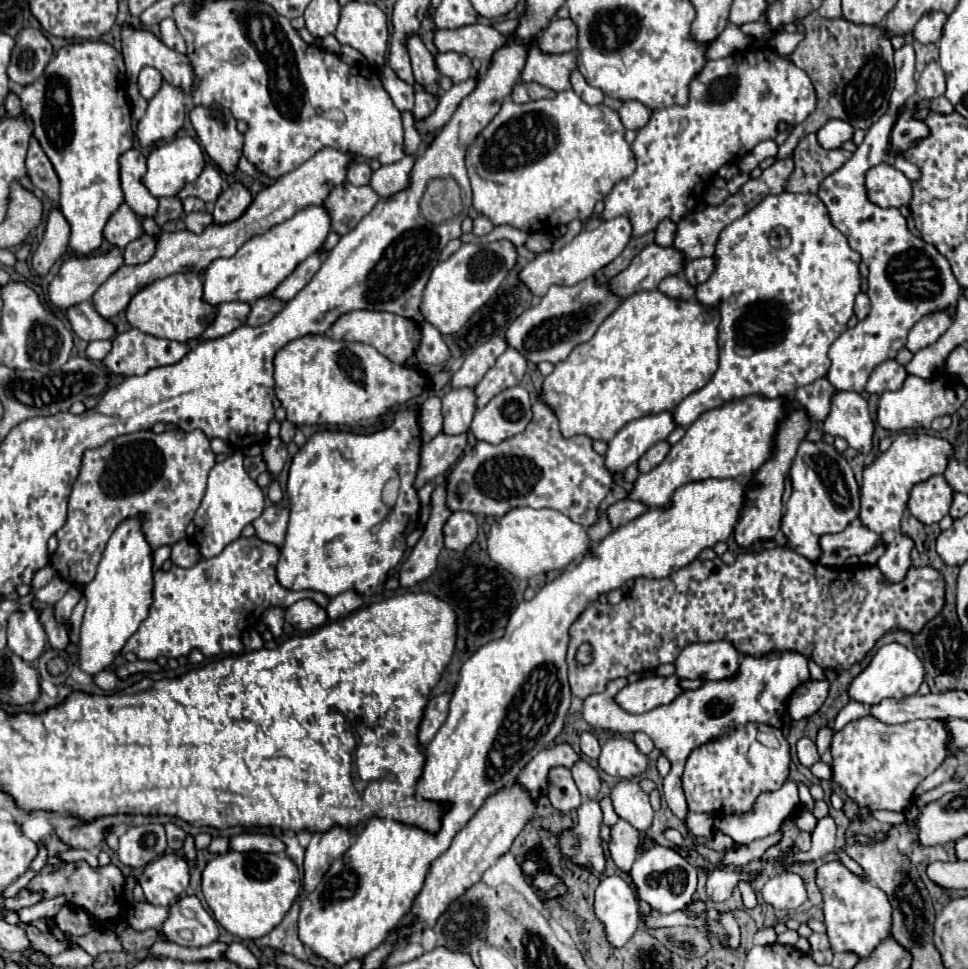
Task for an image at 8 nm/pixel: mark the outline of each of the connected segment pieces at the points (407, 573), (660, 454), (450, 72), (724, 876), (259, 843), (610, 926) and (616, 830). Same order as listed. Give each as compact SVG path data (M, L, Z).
M444 483L432 493L432 515L426 523L424 535L410 551L408 559L400 567L400 587L412 587L418 581L428 579L438 563L438 555L444 545L442 525L450 517L450 511L444 503Z
M660 441L660 443L656 443L654 447L650 447L650 449L640 457L640 461L638 461L640 473L648 473L650 469L658 467L658 465L664 461L664 457L666 457L668 451L670 451L670 443L668 443L668 441Z
M436 53L436 65L440 75L446 75L452 79L452 83L466 81L472 75L472 61L466 55L460 53Z
M714 869L706 881L706 893L714 903L730 899L732 891L736 889L738 881L748 879L742 871L724 871L724 869Z
M240 833L230 839L230 851L262 851L262 853L284 853L286 845L266 833Z
M618 875L604 877L596 889L594 913L604 925L606 939L610 945L620 949L638 929L638 903L628 887Z
M618 821L612 829L612 841L610 841L610 855L620 871L630 871L634 859L638 857L638 839L640 833L626 821Z

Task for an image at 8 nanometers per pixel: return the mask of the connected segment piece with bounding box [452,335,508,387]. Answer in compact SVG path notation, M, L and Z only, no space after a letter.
M493 335L476 347L460 367L458 373L452 377L452 387L474 387L484 377L484 373L494 365L498 355L502 355L508 349L506 337Z

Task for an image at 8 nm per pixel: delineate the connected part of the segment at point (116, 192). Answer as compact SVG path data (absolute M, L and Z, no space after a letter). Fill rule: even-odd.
M86 41L86 43L80 43L80 45L68 45L68 47L62 47L58 51L56 57L50 59L50 63L46 65L44 69L44 75L34 81L32 85L26 85L20 93L20 105L24 109L24 113L28 117L32 117L34 121L34 137L40 141L44 153L48 155L48 159L52 161L58 177L60 177L60 211L62 215L66 217L66 221L70 223L70 243L68 247L72 249L74 255L78 257L86 257L86 255L92 255L96 249L100 249L100 245L104 243L102 241L102 225L106 225L106 217L110 217L110 213L114 213L114 209L118 209L118 205L124 203L124 193L122 193L122 185L120 185L120 155L126 153L128 149L132 149L132 139L134 139L134 133L132 133L132 117L130 117L130 105L126 101L126 75L124 75L124 61L122 57L116 53L116 49L108 43L102 43L102 41Z

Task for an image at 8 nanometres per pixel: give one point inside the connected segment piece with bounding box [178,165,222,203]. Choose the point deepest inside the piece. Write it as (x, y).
(208, 186)

